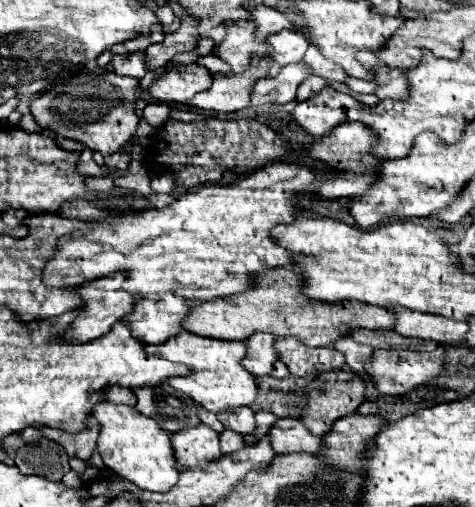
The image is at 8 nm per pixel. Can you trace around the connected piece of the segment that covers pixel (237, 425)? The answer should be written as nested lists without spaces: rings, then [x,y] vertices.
[[[241,407],[235,413],[223,413],[221,423],[227,429],[233,429],[233,431],[237,431],[241,435],[247,435],[255,427],[255,415],[253,415],[253,411],[249,407]]]

